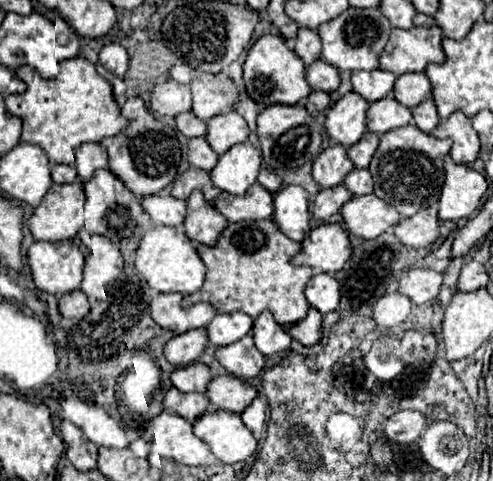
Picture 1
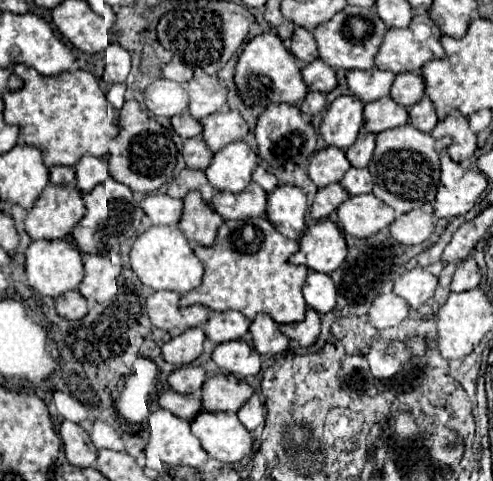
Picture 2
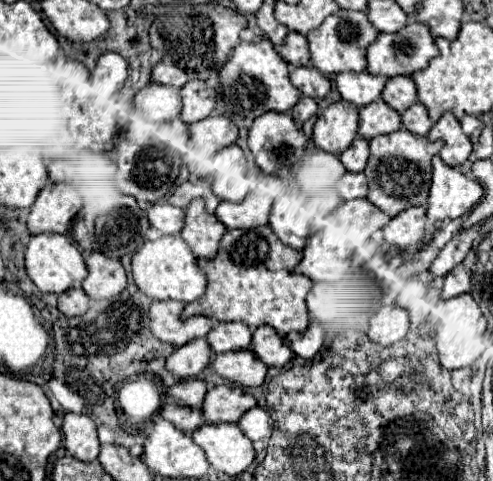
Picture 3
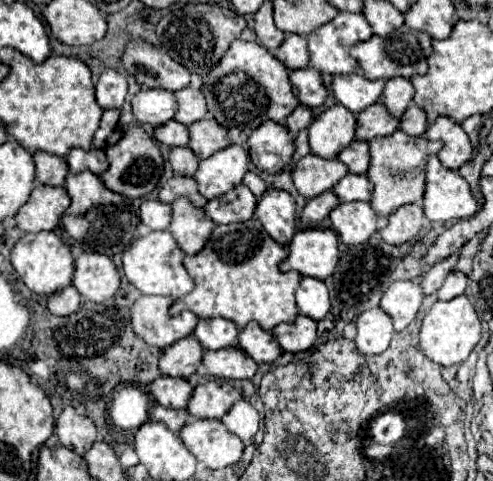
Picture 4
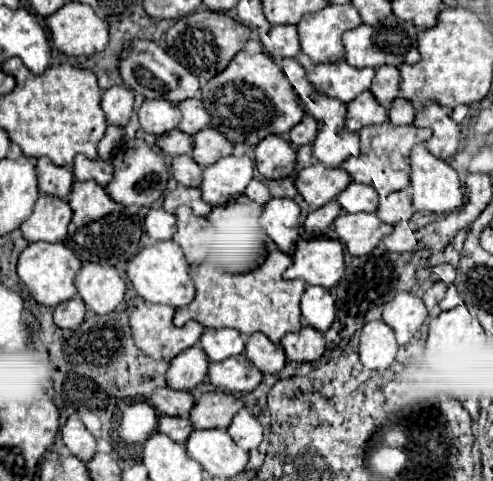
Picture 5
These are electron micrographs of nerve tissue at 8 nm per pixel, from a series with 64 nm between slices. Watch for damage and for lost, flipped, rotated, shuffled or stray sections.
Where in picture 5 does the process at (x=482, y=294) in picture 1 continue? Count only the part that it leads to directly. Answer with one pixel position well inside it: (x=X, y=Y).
(x=455, y=341)

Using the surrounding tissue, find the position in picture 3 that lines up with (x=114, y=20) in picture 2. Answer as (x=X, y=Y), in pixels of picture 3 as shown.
(x=110, y=25)

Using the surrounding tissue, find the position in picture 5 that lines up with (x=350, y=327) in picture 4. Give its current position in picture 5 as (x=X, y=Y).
(x=358, y=337)

